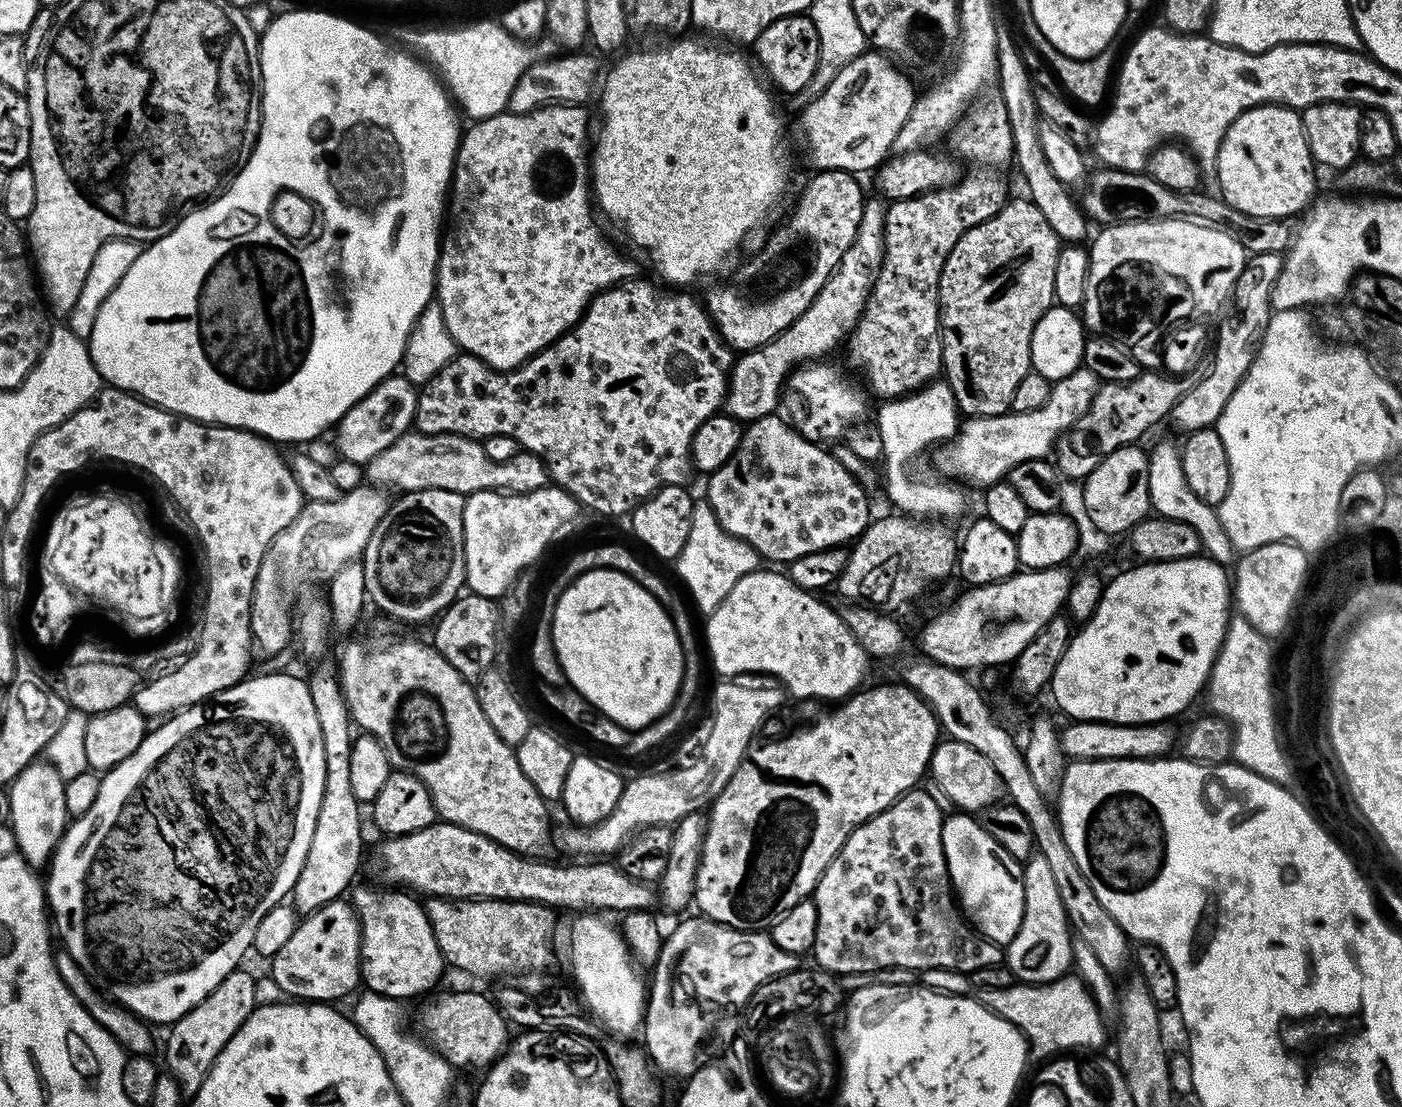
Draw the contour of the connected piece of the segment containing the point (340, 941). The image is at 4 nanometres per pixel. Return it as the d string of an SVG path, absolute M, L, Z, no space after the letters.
M341 898L339 900L330 901L329 904L322 906L316 912L307 913L307 915L297 923L294 934L290 934L290 942L286 942L286 946L282 946L282 950L278 950L278 954L271 957L270 964L272 964L270 979L279 986L281 993L283 993L285 997L295 998L300 1002L340 1002L336 1000L342 999L343 996L350 995L349 997L351 997L362 984L360 978L360 922L356 918L355 908L352 907L347 899Z

